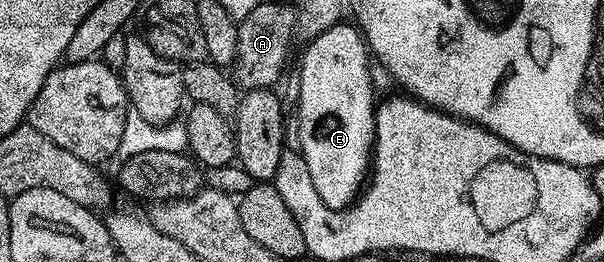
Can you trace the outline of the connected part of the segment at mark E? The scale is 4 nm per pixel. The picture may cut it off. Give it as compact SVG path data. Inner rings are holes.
M341 22L317 31L315 33L317 36L309 42L308 49L304 52L304 69L300 72L300 145L298 145L298 151L303 156L304 166L314 182L314 190L327 208L349 207L357 191L356 186L360 182L363 183L369 171L370 145L374 140L374 124L371 120L372 101L370 102L372 84L368 81L367 68L368 60L370 64L370 53L363 35L351 23L349 24Z

